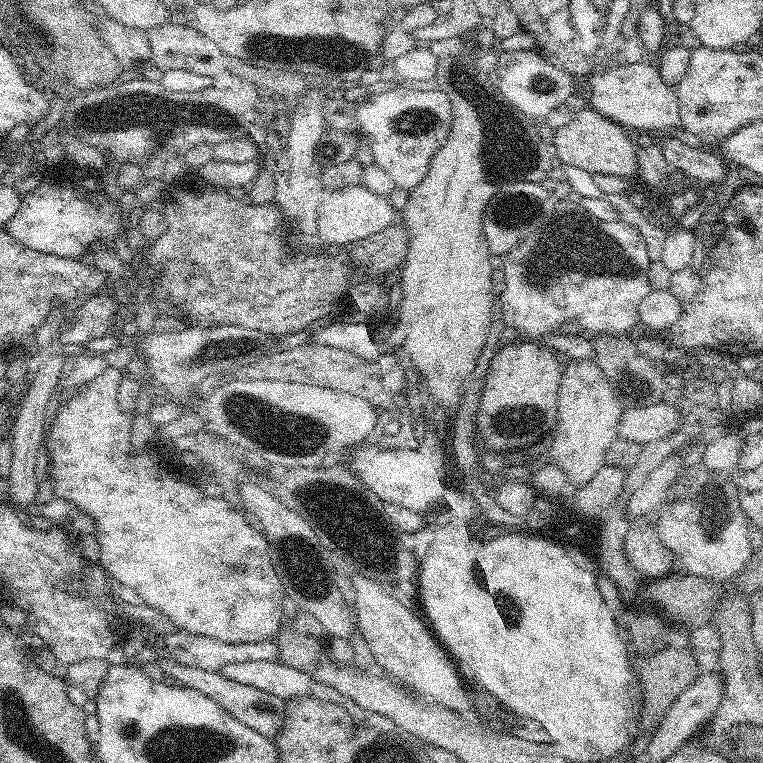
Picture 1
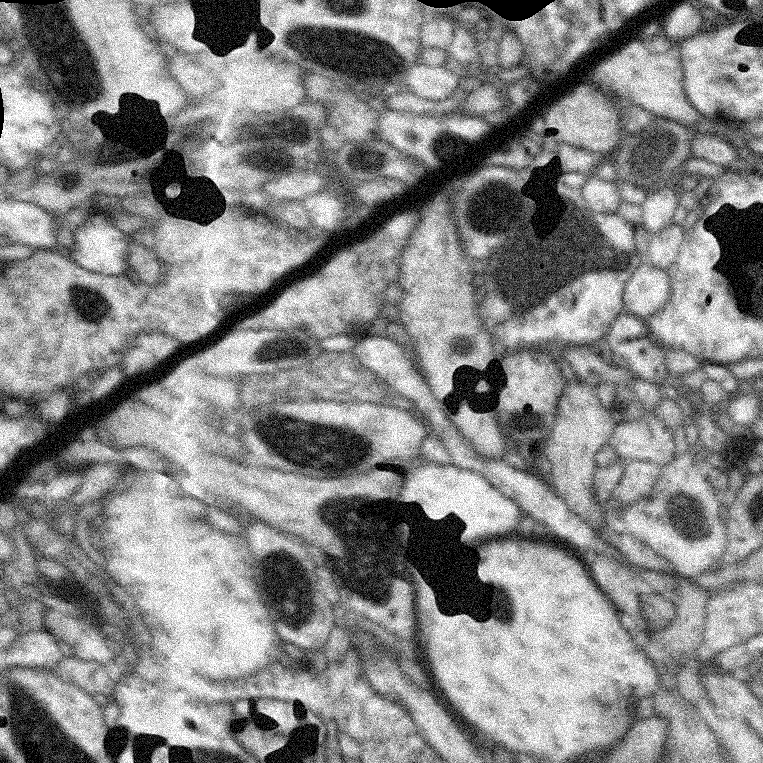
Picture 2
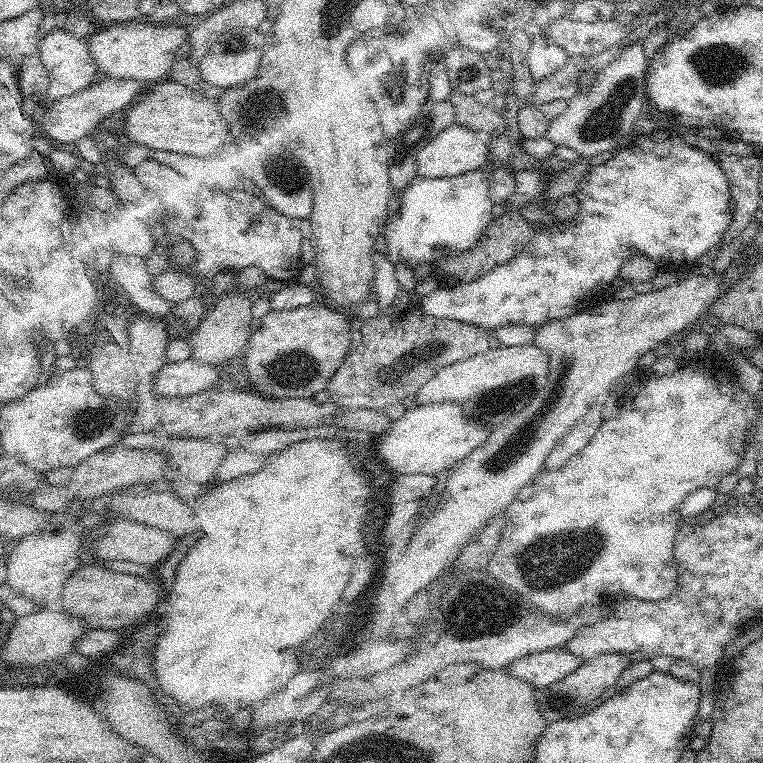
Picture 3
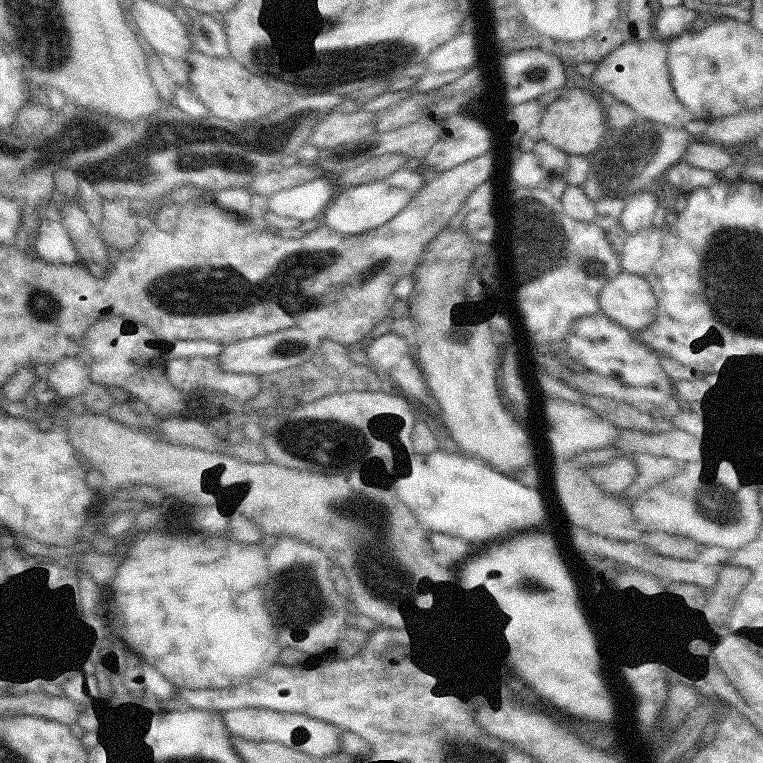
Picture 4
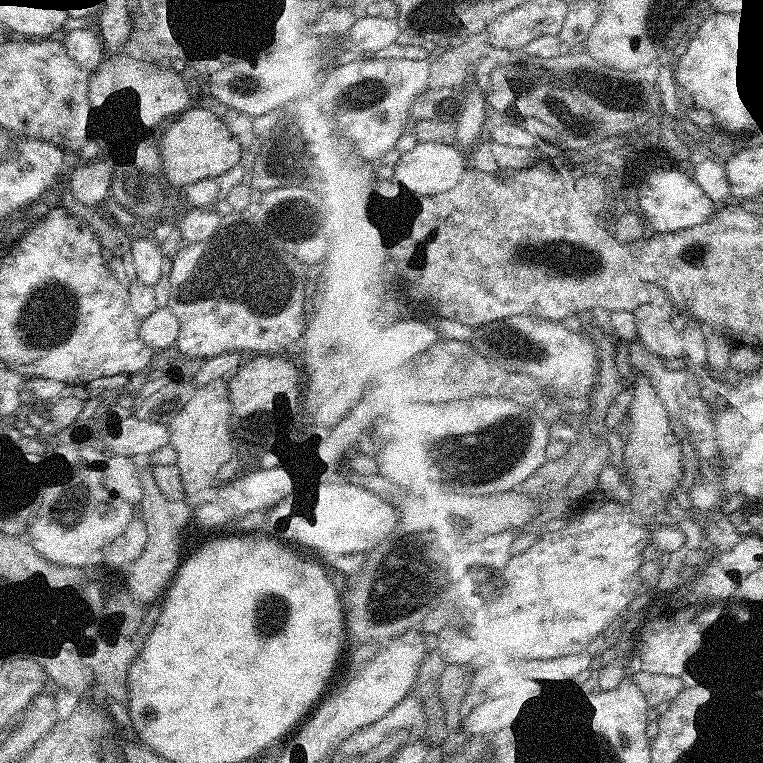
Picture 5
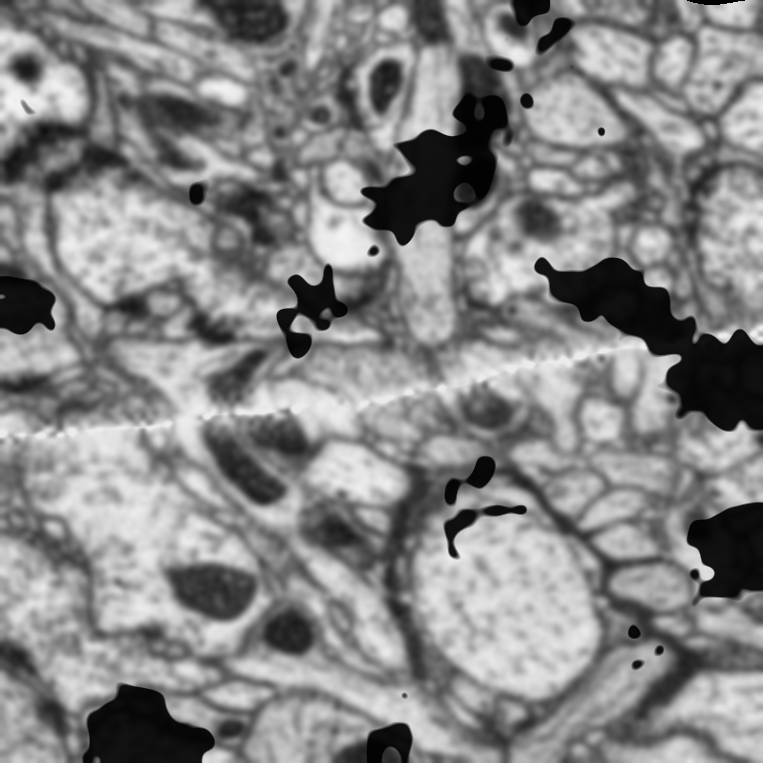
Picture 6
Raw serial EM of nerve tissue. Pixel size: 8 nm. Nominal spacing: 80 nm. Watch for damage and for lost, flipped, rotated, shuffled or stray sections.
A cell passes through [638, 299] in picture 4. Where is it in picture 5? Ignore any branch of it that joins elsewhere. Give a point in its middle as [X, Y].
[161, 330]

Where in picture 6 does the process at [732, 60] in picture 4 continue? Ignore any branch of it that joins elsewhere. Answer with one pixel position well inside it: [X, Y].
[724, 59]

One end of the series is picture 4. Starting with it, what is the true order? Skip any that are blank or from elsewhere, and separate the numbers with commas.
4, 2, 5, 1, 6, 3

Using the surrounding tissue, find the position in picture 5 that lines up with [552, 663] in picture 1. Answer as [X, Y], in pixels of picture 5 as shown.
[227, 664]

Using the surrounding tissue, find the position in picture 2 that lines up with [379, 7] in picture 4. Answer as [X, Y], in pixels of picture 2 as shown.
[379, 5]

